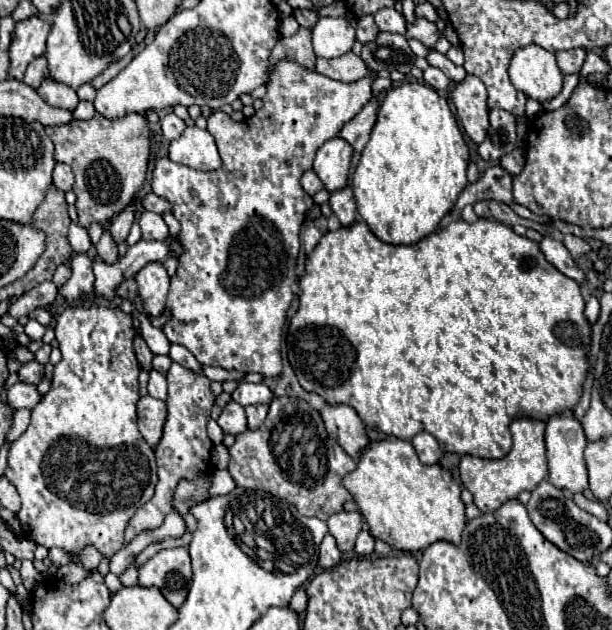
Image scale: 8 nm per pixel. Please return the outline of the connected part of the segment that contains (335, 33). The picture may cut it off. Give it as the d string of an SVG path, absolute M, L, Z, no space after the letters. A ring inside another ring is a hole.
M323 17L313 27L313 49L317 57L341 57L353 49L355 41L355 27L345 17Z

